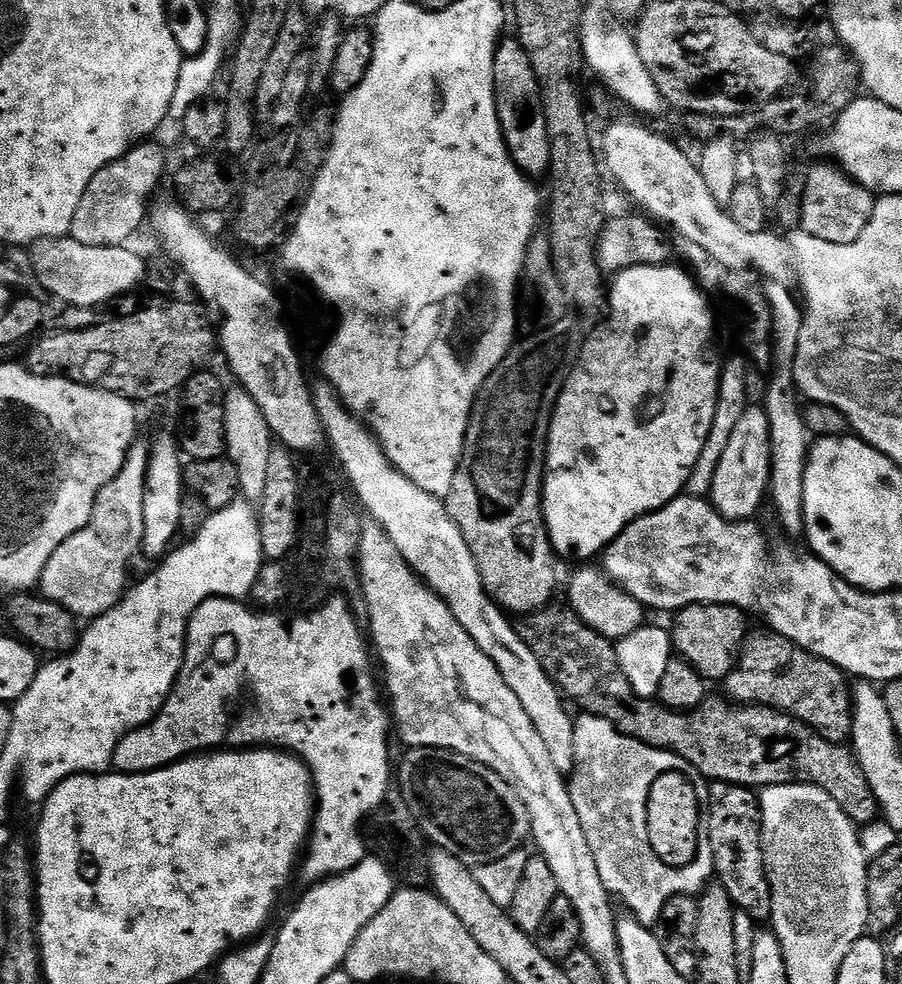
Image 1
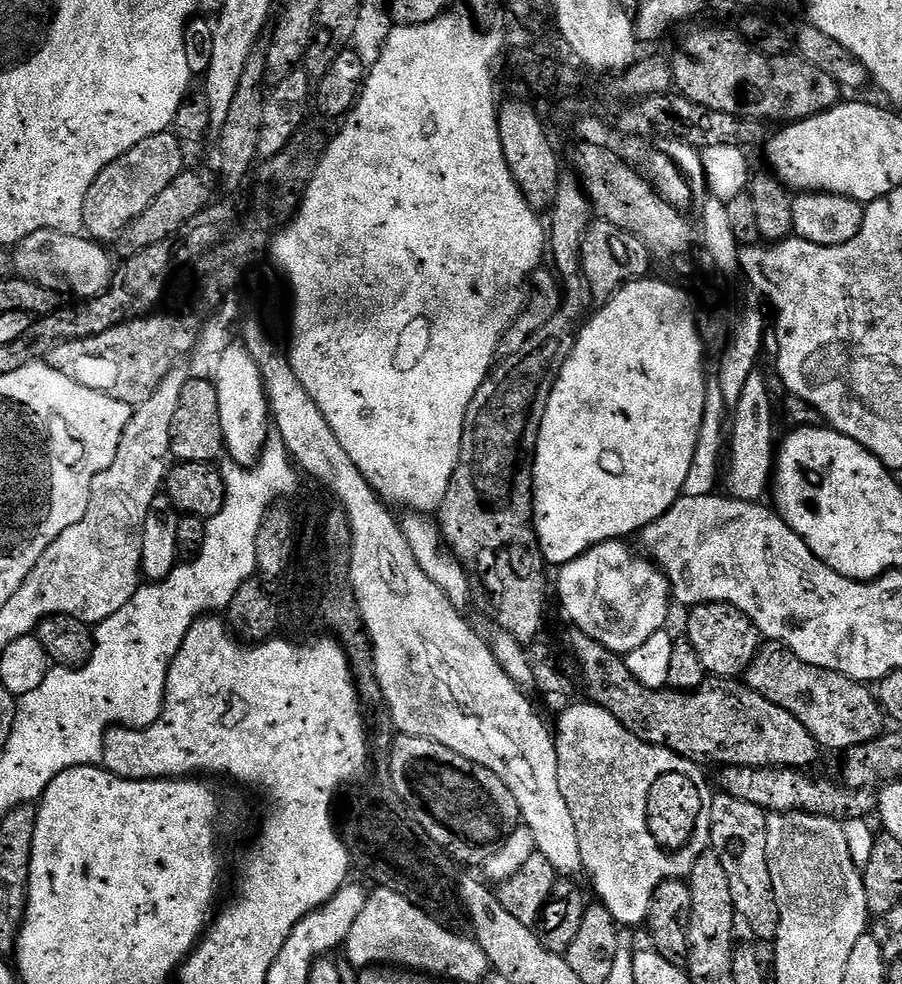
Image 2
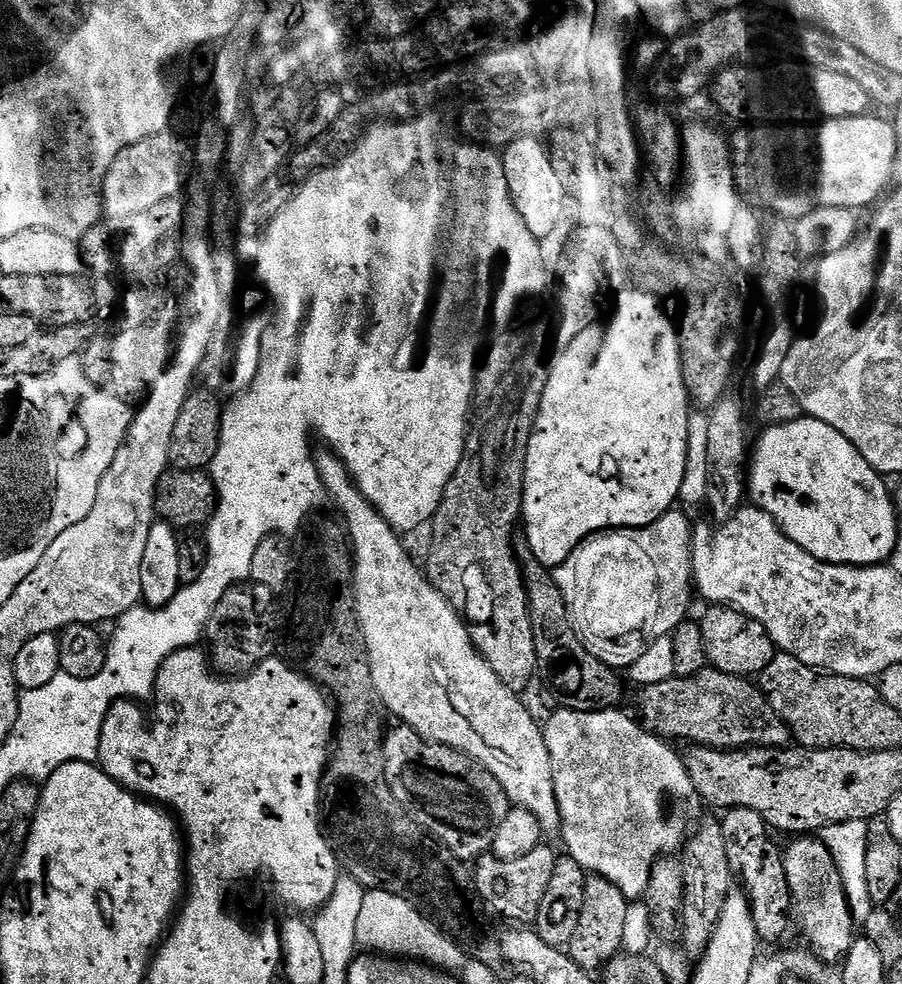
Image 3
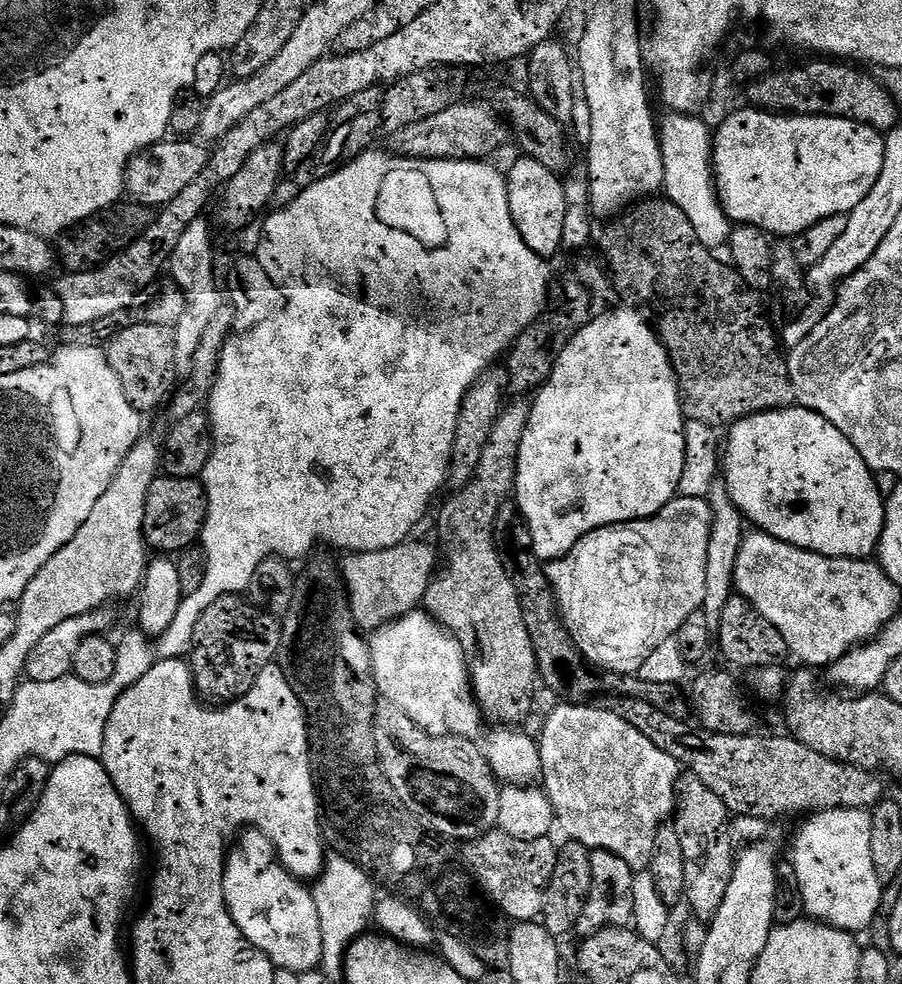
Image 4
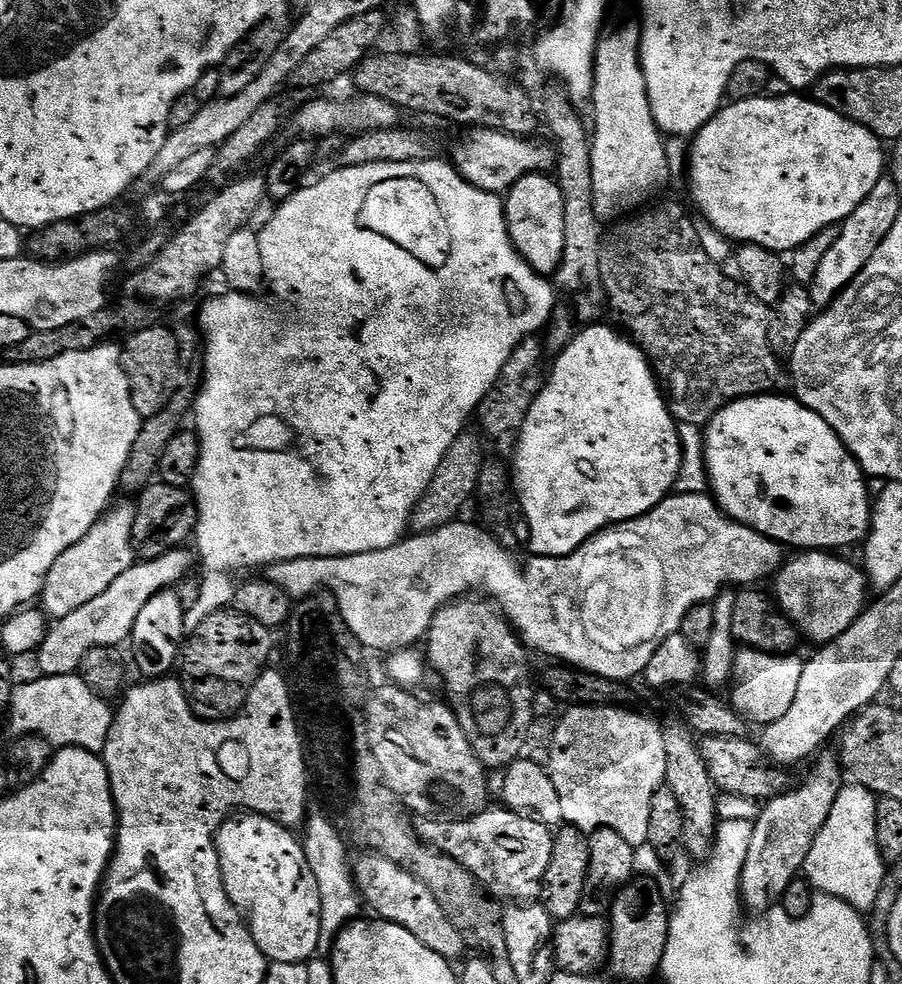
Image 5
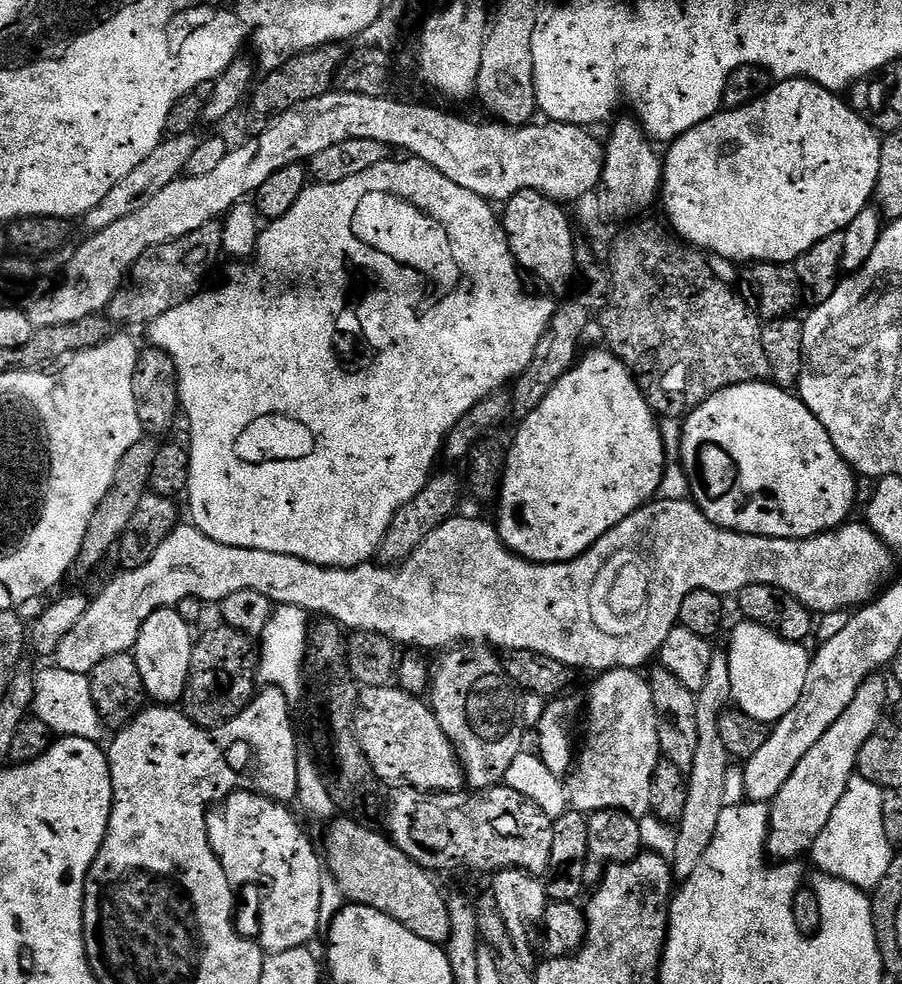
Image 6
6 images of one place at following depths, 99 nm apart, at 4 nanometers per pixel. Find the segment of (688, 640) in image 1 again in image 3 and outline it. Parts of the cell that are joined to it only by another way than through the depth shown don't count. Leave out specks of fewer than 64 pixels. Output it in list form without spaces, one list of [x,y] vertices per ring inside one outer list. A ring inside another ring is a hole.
[[[712,606],[707,610],[709,612],[699,617],[698,623],[702,630],[702,640],[706,642],[706,654],[711,667],[726,674],[752,678],[770,666],[778,649],[762,622],[731,606]]]

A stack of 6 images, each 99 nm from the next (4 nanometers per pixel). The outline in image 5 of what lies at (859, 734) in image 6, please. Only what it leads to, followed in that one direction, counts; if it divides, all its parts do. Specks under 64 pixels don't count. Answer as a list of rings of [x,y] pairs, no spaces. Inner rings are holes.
[[[835,755],[823,756],[815,761],[817,764],[812,773],[796,789],[793,787],[767,801],[752,825],[750,851],[746,853],[746,866],[742,866],[740,898],[743,907],[753,908],[753,913],[759,914],[773,907],[783,897],[790,882],[797,879],[810,848],[814,846],[815,836],[822,830],[839,796],[842,787],[839,759]]]

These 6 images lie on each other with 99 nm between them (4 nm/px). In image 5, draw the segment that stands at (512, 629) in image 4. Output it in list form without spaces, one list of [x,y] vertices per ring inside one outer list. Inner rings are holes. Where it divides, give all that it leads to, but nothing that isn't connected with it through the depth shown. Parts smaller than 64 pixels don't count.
[[[472,594],[461,596],[436,611],[426,637],[426,664],[440,675],[448,695],[446,703],[458,718],[474,754],[485,769],[504,770],[521,755],[520,739],[534,723],[534,687],[528,677],[529,653],[496,605],[476,598]]]

